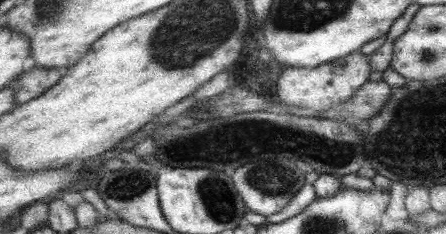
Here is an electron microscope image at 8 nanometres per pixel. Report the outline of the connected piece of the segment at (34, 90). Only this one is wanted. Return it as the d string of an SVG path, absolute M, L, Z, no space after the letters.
M33 65L28 73L22 73L22 87L18 87L18 102L26 104L56 86L64 76L64 68L46 68Z

